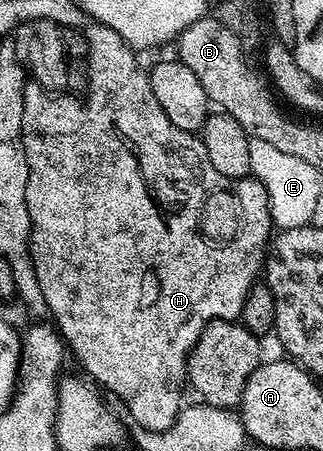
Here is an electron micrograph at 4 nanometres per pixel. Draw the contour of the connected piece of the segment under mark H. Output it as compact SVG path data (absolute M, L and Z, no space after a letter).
M28 83L24 86L22 99L22 143L28 160L28 182L26 183L26 207L30 211L32 224L32 240L30 252L34 271L38 275L38 284L42 286L42 299L46 299L46 307L54 322L55 328L64 338L67 348L80 360L80 365L93 377L97 386L105 385L108 393L118 395L130 407L130 415L138 419L142 427L150 431L166 431L176 422L180 414L180 388L185 388L188 375L188 357L192 353L194 343L198 343L198 335L211 321L239 320L246 295L257 282L257 277L248 277L248 281L240 281L244 273L240 273L240 261L232 257L232 249L228 245L220 245L216 237L212 237L212 245L204 241L204 237L168 237L170 251L160 253L160 241L164 241L164 225L160 225L160 217L156 217L156 209L152 209L152 201L148 201L148 193L144 193L144 185L140 185L140 164L135 153L122 140L119 133L112 128L111 120L103 112L100 113L92 105L80 101L79 96L67 92L49 93L42 86Z

